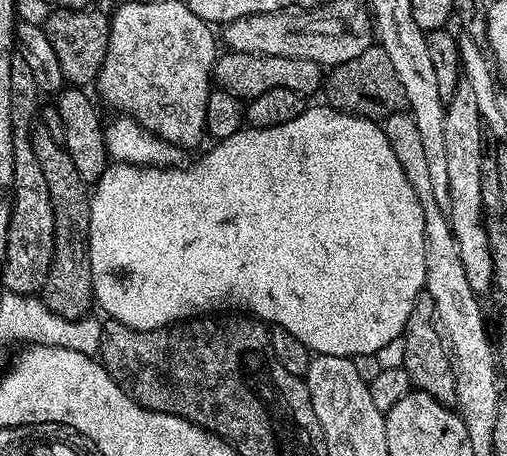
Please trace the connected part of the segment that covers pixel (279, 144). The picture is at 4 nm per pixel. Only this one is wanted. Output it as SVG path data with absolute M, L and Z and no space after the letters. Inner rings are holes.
M319 103L319 105L311 104L300 115L296 115L296 119L291 119L289 123L280 123L280 127L264 127L263 129L243 127L237 133L223 137L217 143L214 143L214 146L195 165L190 165L187 169L182 168L110 163L107 164L104 175L100 175L100 179L93 186L92 192L90 193L90 240L88 242L90 270L92 271L94 300L97 308L99 310L102 308L107 313L105 316L109 320L120 322L127 330L148 333L151 329L164 329L167 325L177 325L195 317L214 315L219 311L246 311L246 308L250 308L251 311L249 310L249 312L257 320L263 323L269 323L271 326L283 329L284 331L292 331L292 335L296 335L296 339L300 339L300 343L304 343L304 347L308 347L311 354L317 355L323 353L324 355L336 355L337 357L349 357L351 359L356 355L377 353L380 351L380 347L387 346L388 343L391 343L392 339L396 339L405 333L408 315L412 315L412 307L426 287L424 211L422 210L422 200L418 198L416 191L412 191L412 183L408 183L408 179L400 167L400 159L396 159L396 155L386 138L386 132L383 131L379 122L371 121L369 117L356 117L353 113L342 113L339 109L332 109L325 103Z

